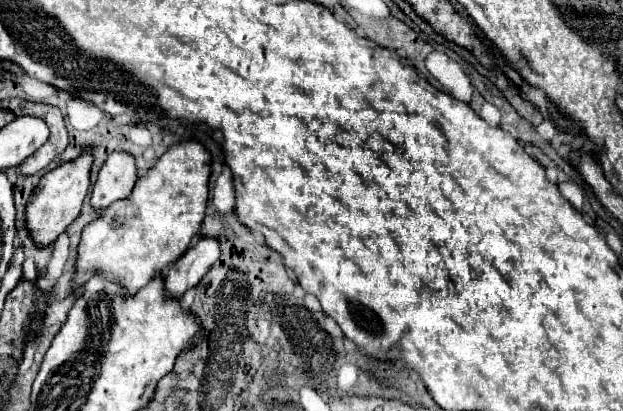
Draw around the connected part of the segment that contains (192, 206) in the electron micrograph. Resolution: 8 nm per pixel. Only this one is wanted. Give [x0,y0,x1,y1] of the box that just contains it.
[73,140,211,294]

